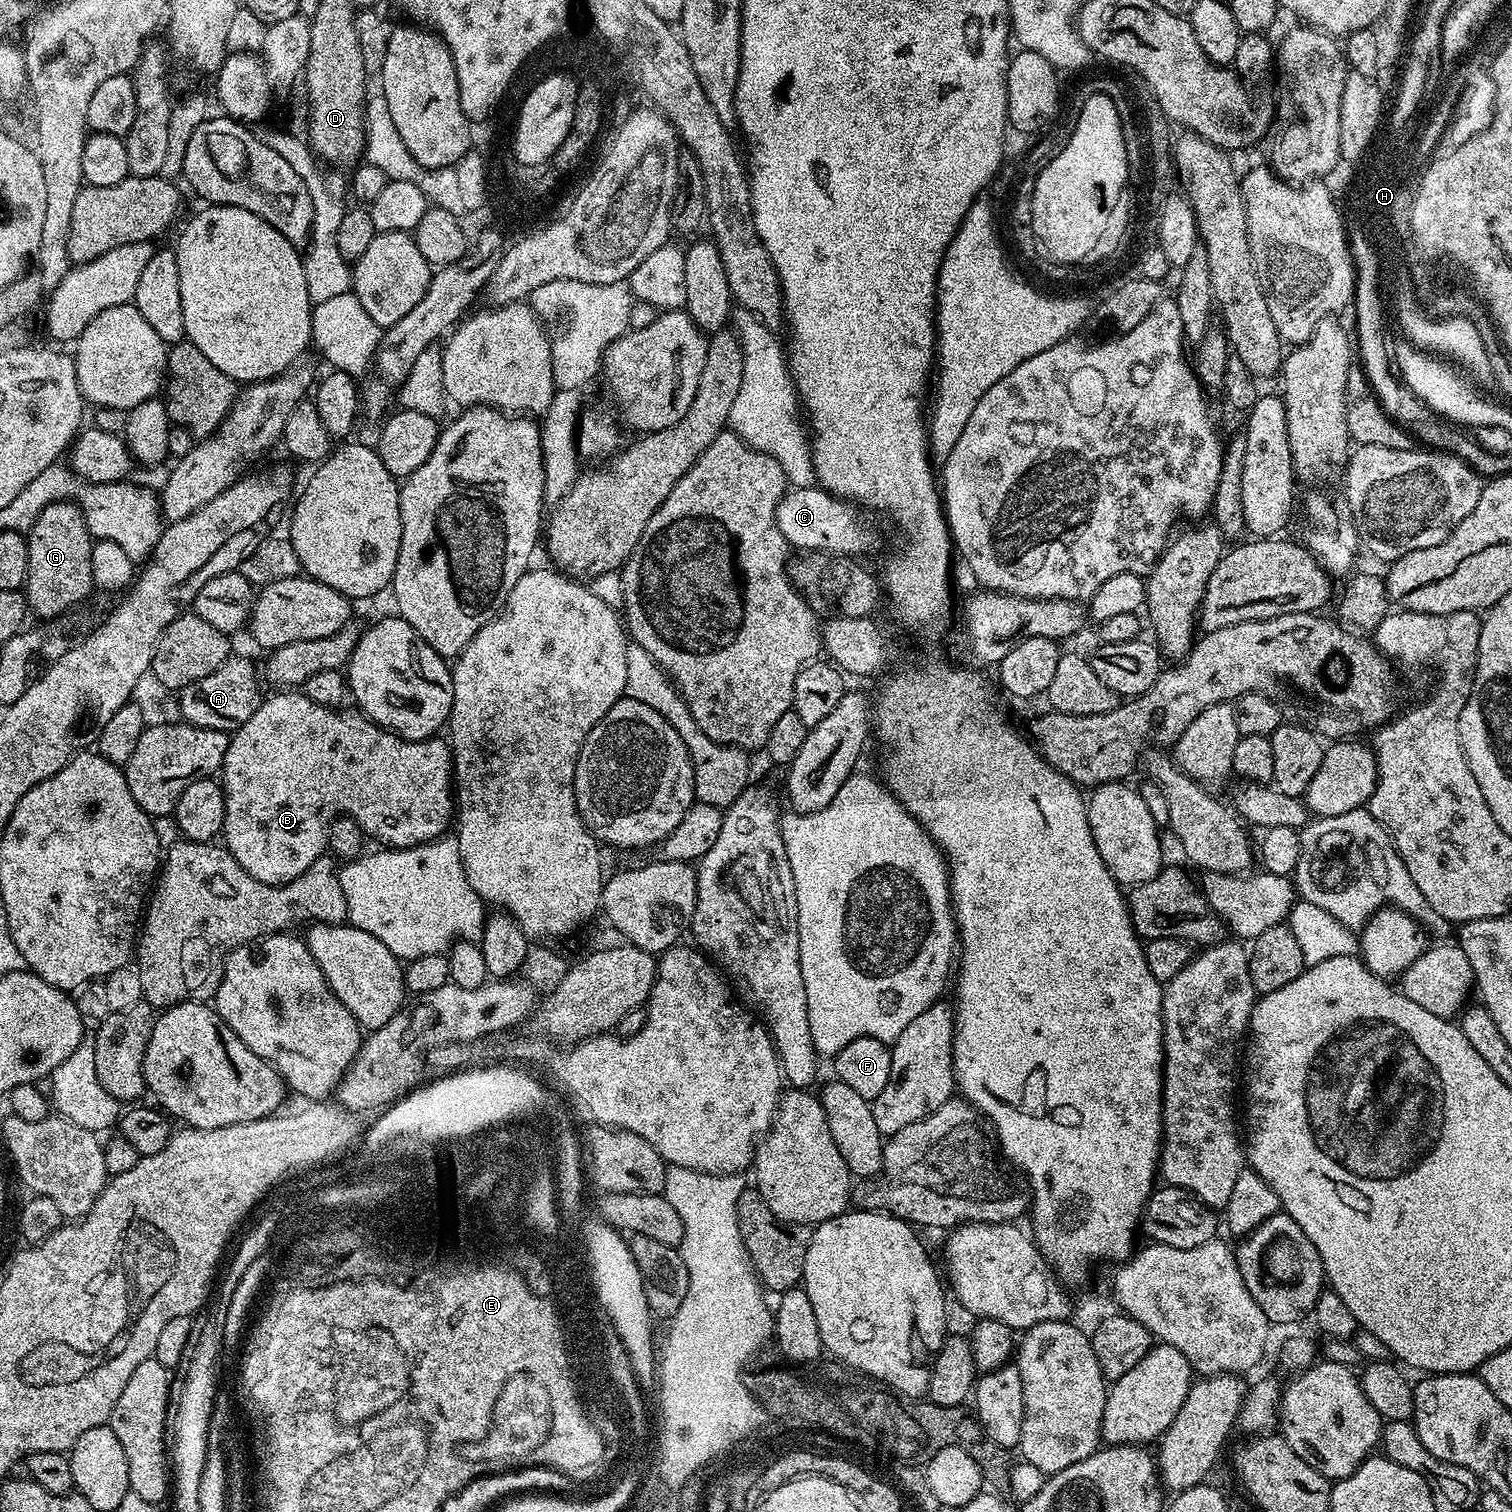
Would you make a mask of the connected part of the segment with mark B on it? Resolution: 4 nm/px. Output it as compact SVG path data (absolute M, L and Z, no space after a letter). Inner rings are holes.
M280 690L269 698L261 699L258 710L242 722L242 726L231 733L224 767L222 769L222 787L224 789L224 801L226 802L226 818L224 819L224 830L222 833L223 847L258 882L263 884L289 884L294 878L304 875L309 866L325 855L328 847L328 827L337 816L349 816L358 822L365 837L377 840L377 845L385 849L393 848L417 848L420 844L428 844L432 840L439 840L445 835L448 823L454 820L454 773L452 770L452 749L447 739L433 738L430 740L403 740L395 732L378 726L369 720L363 712L351 710L337 710L327 708L321 704L315 704L309 696L305 696L300 690Z

